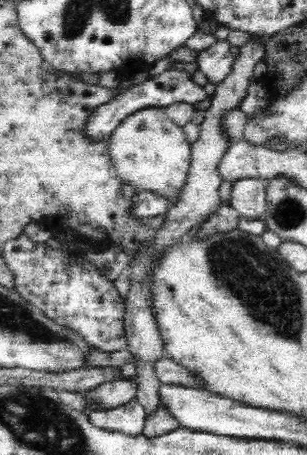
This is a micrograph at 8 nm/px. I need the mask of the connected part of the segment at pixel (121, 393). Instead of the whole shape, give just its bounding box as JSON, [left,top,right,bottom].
[83,375,136,414]

